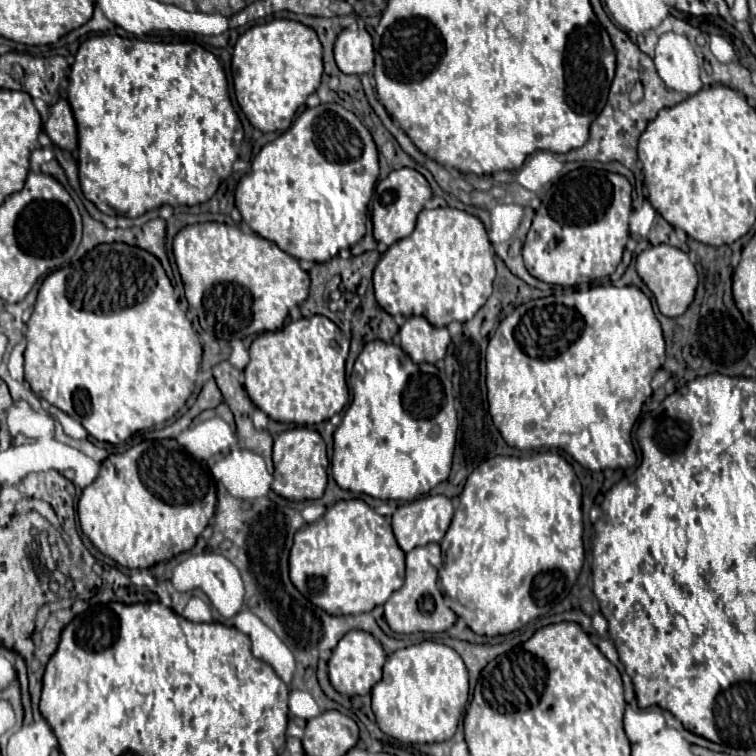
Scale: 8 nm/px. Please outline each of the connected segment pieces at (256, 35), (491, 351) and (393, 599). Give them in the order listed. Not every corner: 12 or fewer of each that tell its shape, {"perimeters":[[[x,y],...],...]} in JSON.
{"perimeters":[[[294,20],[252,26],[232,54],[260,132],[290,128],[320,86],[322,44]],[[636,286],[520,304],[486,350],[508,446],[637,462],[665,340]],[[438,544],[406,554],[384,604],[392,632],[444,632],[456,614],[438,590]]]}

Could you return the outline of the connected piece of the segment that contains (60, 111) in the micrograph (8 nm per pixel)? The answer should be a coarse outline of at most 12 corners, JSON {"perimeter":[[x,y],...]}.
{"perimeter":[[68,100],[48,106],[44,132],[58,148],[74,152],[78,130]]}

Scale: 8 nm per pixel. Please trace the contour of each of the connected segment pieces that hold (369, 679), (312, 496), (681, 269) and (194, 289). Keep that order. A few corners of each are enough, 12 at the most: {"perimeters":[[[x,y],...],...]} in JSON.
{"perimeters":[[[352,630],[332,650],[336,692],[368,694],[382,678],[386,652]],[[292,428],[274,440],[272,490],[316,500],[326,488],[326,444]],[[670,244],[638,254],[636,270],[664,316],[686,312],[696,266]],[[220,222],[172,250],[202,330],[282,328],[308,296],[296,258]]]}

